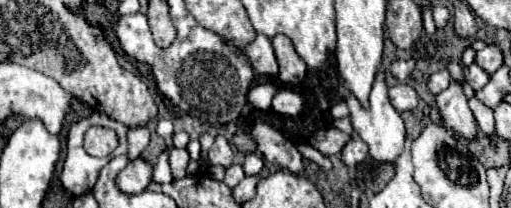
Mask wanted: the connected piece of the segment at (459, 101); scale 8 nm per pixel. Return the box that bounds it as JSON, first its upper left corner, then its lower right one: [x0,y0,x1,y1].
[435,83,477,141]

